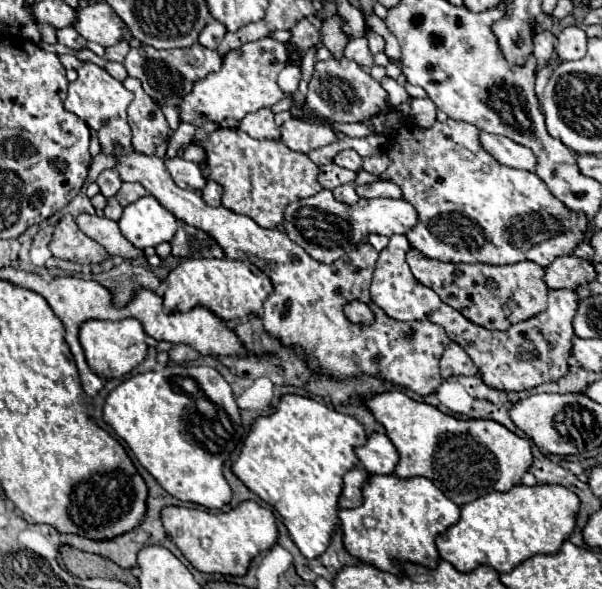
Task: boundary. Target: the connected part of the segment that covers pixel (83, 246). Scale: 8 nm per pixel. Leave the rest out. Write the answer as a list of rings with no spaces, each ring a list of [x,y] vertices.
[[[64,216],[54,230],[54,240],[50,242],[50,250],[54,256],[72,260],[78,264],[94,264],[102,262],[106,256],[106,250],[88,238],[78,224],[72,220],[72,216]]]

